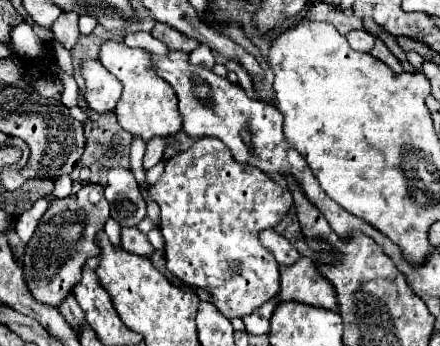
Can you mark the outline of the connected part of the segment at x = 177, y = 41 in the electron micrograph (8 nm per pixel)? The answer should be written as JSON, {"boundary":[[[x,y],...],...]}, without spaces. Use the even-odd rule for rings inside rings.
{"boundary":[[[156,24],[154,30],[152,30],[152,36],[166,42],[172,50],[180,50],[180,52],[186,52],[186,54],[198,46],[198,42],[194,42],[192,38],[186,38],[182,32],[178,32],[176,28],[170,28],[166,24]]]}

